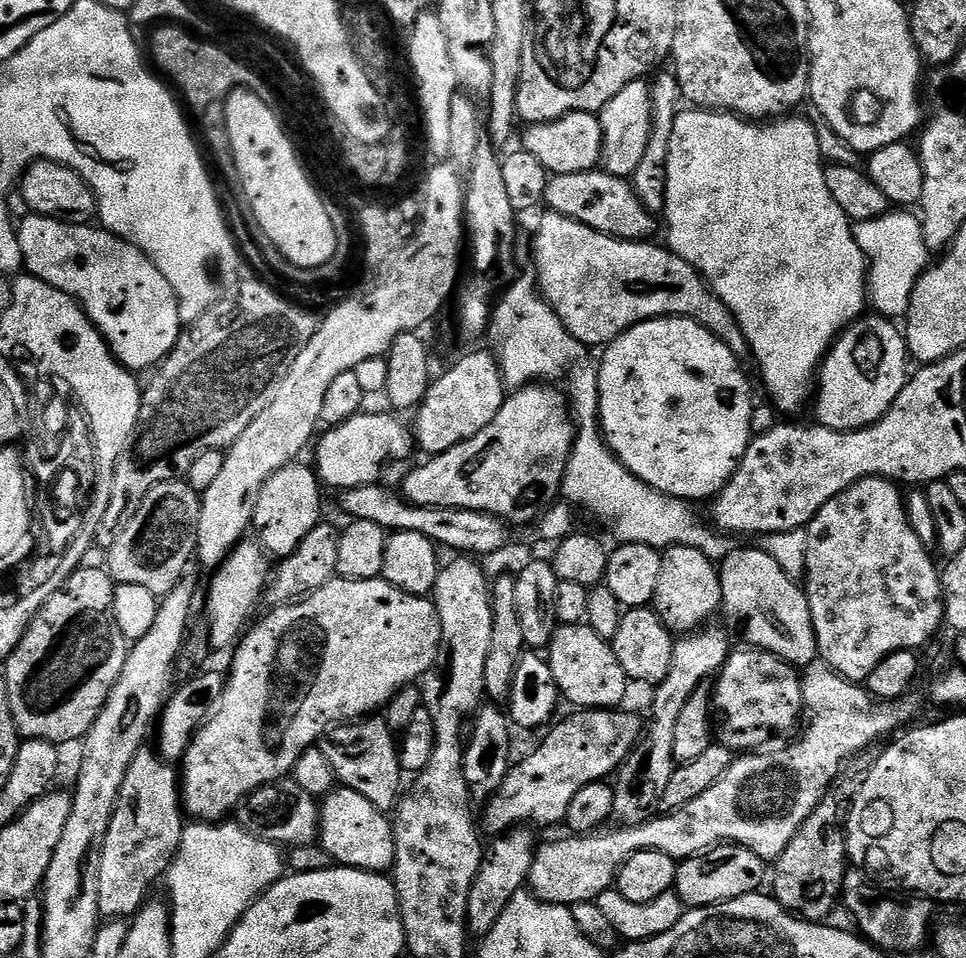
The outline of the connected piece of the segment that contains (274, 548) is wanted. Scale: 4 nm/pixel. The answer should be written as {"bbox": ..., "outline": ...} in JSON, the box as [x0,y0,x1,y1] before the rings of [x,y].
{"bbox":[252,462,321,558],"outline":[[[304,462],[282,466],[282,470],[266,478],[266,486],[262,486],[258,494],[252,515],[252,528],[260,531],[258,543],[265,552],[276,558],[294,554],[298,542],[302,542],[302,538],[306,538],[306,534],[310,534],[310,530],[321,523],[320,488],[320,477],[309,465],[307,468]]]}

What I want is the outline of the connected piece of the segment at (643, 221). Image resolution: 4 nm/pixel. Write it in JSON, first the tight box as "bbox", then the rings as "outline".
{"bbox":[544,170,657,241],"outline":[[[603,170],[552,176],[546,186],[544,204],[547,211],[557,212],[574,222],[582,222],[617,240],[647,241],[656,232],[657,217],[638,198],[625,177],[611,176]]]}

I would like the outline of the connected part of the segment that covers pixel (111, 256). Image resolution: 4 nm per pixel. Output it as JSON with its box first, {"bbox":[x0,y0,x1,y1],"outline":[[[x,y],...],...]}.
{"bbox":[15,214,182,374],"outline":[[[28,214],[25,215],[25,217],[25,220],[22,221],[21,224],[18,224],[18,227],[15,229],[23,267],[27,269],[31,275],[38,277],[42,282],[46,282],[58,290],[62,290],[69,298],[71,298],[71,300],[76,301],[76,303],[83,308],[84,313],[90,317],[93,326],[103,334],[105,342],[115,354],[116,359],[119,360],[125,368],[131,370],[133,373],[139,374],[146,368],[156,368],[157,365],[163,362],[163,360],[171,354],[172,347],[176,345],[176,341],[179,340],[182,331],[180,301],[174,294],[170,282],[166,282],[164,273],[158,270],[158,266],[154,262],[150,262],[150,258],[146,254],[142,254],[139,248],[135,248],[135,246],[127,240],[118,238],[116,233],[109,232],[107,227],[104,226],[93,226],[92,224],[66,224],[62,220],[55,220],[54,218],[46,218],[45,216],[38,216],[35,214]]]}

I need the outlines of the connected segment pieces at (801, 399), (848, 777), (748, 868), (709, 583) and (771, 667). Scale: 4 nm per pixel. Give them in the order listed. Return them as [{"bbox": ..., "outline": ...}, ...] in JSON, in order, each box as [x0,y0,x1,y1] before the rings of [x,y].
[{"bbox":[662,110,869,412],"outline":[[[715,110],[681,111],[674,122],[674,130],[670,134],[670,158],[666,158],[666,198],[662,220],[668,223],[667,247],[681,256],[694,270],[708,281],[708,287],[726,302],[726,306],[734,314],[742,334],[750,349],[751,359],[756,359],[760,367],[760,376],[764,379],[764,388],[772,395],[776,408],[780,412],[800,412],[804,403],[809,403],[813,395],[814,377],[828,354],[828,349],[836,343],[837,336],[865,315],[869,303],[868,294],[868,262],[863,250],[858,246],[854,235],[853,221],[834,202],[832,191],[828,185],[826,164],[820,155],[818,134],[814,134],[811,119],[792,120],[796,118],[776,118],[771,122],[753,122],[745,120],[731,112]]]},{"bbox":[770,750,877,921],"outline":[[[869,750],[860,752],[841,767],[840,773],[826,790],[822,802],[802,822],[798,834],[790,838],[790,846],[774,861],[770,872],[771,895],[782,907],[801,920],[827,921],[830,910],[841,903],[844,891],[844,875],[850,871],[848,859],[848,809],[858,790],[864,785],[868,772],[876,763],[877,753]]]},{"bbox":[676,844,766,909],"outline":[[[737,844],[713,846],[699,856],[691,856],[676,865],[676,887],[685,909],[709,908],[715,904],[725,904],[734,898],[760,892],[766,884],[766,861],[758,858],[754,850],[746,850]]]},{"bbox":[654,544,722,634],"outline":[[[691,544],[671,545],[662,555],[662,575],[654,607],[662,622],[674,634],[691,634],[707,625],[712,615],[721,611],[722,582],[717,561]]]},{"bbox":[710,646,804,754],"outline":[[[751,646],[741,649],[741,652],[733,651],[729,655],[715,677],[716,692],[714,688],[710,696],[719,743],[736,754],[763,749],[771,736],[780,736],[796,723],[799,725],[804,712],[801,673],[774,654]]]}]

